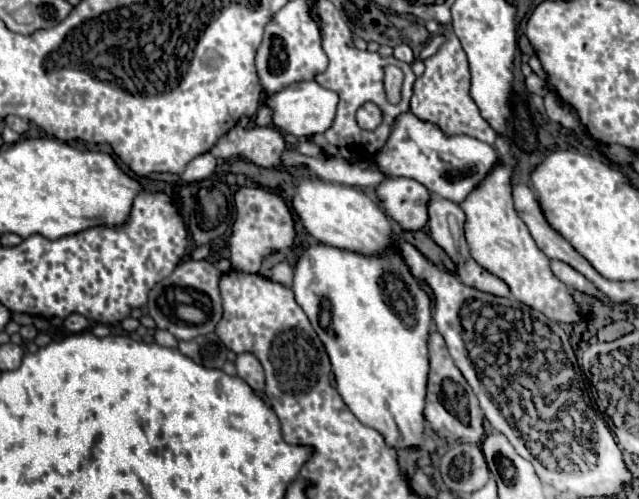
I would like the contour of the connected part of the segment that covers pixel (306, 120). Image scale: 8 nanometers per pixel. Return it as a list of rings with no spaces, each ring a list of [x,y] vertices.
[[[297,81],[273,95],[267,95],[265,105],[273,111],[273,125],[277,129],[295,137],[309,137],[313,133],[323,133],[325,129],[333,125],[333,117],[337,109],[337,95],[317,85],[315,81]]]

